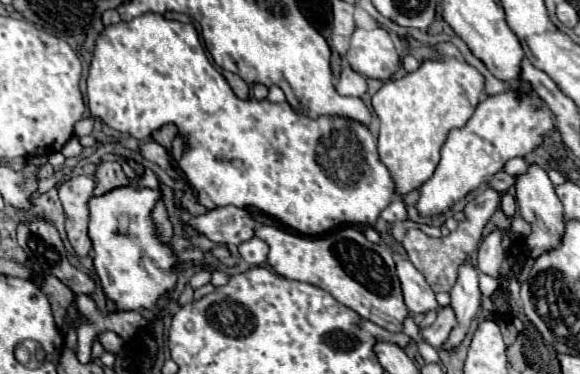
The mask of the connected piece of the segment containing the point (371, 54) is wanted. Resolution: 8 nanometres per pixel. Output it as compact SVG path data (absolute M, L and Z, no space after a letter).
M356 28L350 38L346 60L352 70L372 80L390 80L400 68L400 56L394 48L394 40L384 28Z

